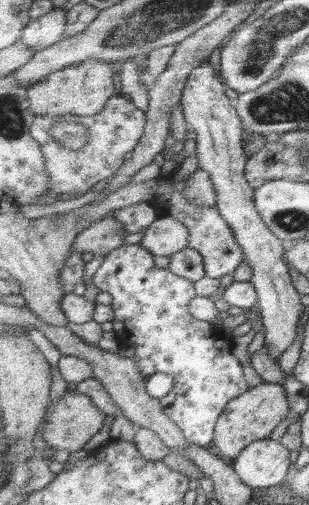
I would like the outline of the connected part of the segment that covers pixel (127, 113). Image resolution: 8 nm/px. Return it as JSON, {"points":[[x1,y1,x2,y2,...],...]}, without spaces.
{"points":[[122,94,113,95,105,109,92,117,83,117,83,125,89,129,90,140,81,150,63,149,62,145,51,135,58,117,36,117,32,126,32,136,41,144,45,156,46,170,49,172,50,182,45,203,77,199,91,191,103,179,114,176,117,170,124,166,125,153,132,153,146,132,148,117,137,105]]}

